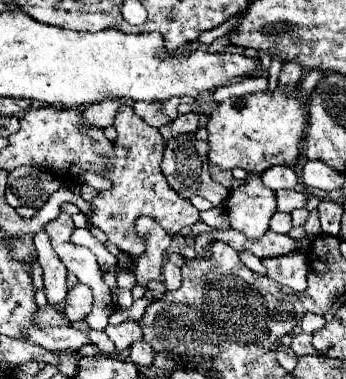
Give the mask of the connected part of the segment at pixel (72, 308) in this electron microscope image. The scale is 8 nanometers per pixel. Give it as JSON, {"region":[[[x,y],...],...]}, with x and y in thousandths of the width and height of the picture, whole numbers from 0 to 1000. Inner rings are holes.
{"region":[[[243,749],[214,755],[191,781],[191,834],[202,850],[243,844],[266,818],[266,765]]]}

